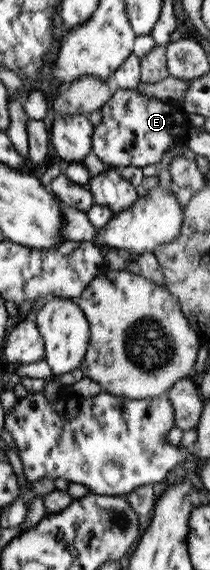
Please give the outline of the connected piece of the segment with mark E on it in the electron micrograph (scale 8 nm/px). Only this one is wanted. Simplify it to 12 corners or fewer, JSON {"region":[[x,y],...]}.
{"region":[[115,89],[90,150],[117,170],[158,164],[189,129],[179,105]]}

